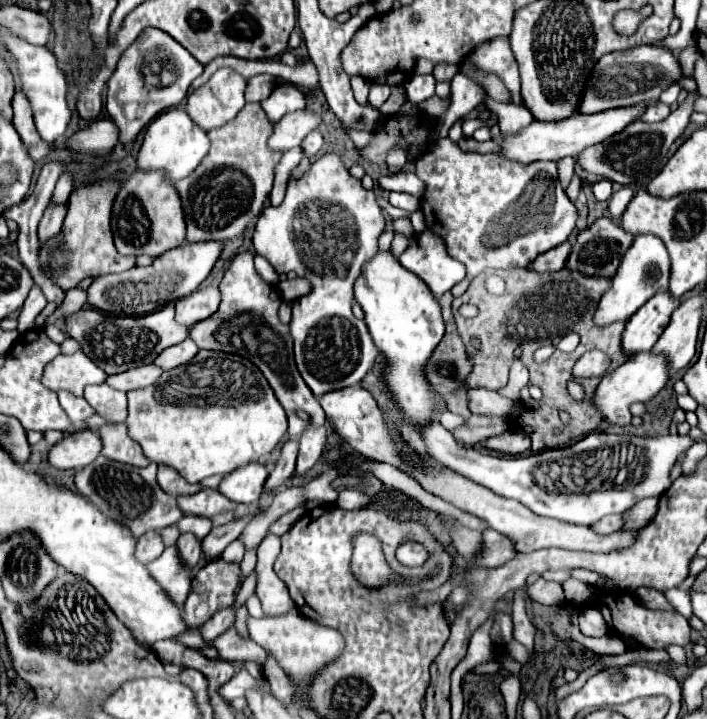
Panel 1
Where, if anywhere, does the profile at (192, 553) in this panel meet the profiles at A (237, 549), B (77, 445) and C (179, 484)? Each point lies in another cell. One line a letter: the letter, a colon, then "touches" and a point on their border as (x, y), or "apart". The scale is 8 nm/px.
A: apart
B: apart
C: apart

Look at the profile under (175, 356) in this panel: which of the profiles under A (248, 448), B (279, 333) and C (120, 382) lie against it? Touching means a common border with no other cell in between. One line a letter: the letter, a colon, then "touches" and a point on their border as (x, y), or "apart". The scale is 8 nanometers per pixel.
A: touches (182, 364)
B: touches (194, 342)
C: touches (158, 367)

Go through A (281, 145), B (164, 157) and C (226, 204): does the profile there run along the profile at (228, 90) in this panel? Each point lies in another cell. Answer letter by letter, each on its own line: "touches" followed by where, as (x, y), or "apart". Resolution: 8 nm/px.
A: apart
B: touches (192, 120)
C: touches (229, 120)

